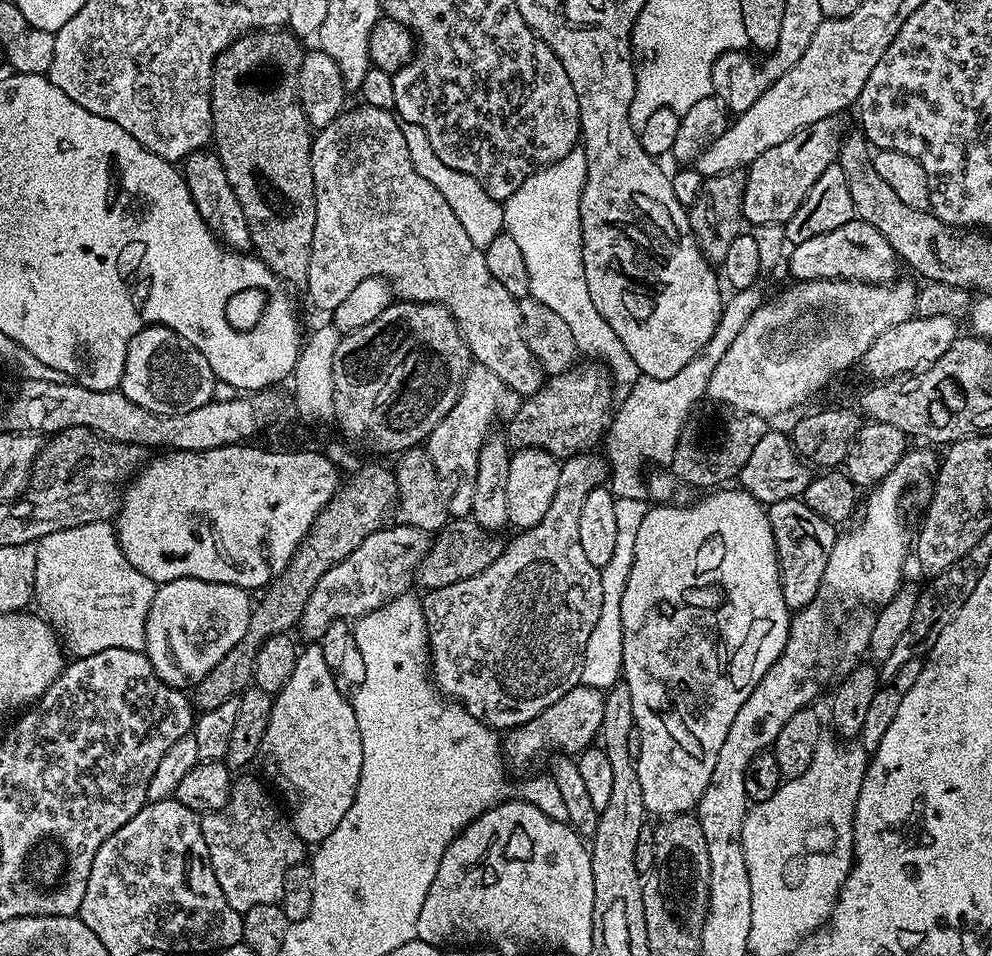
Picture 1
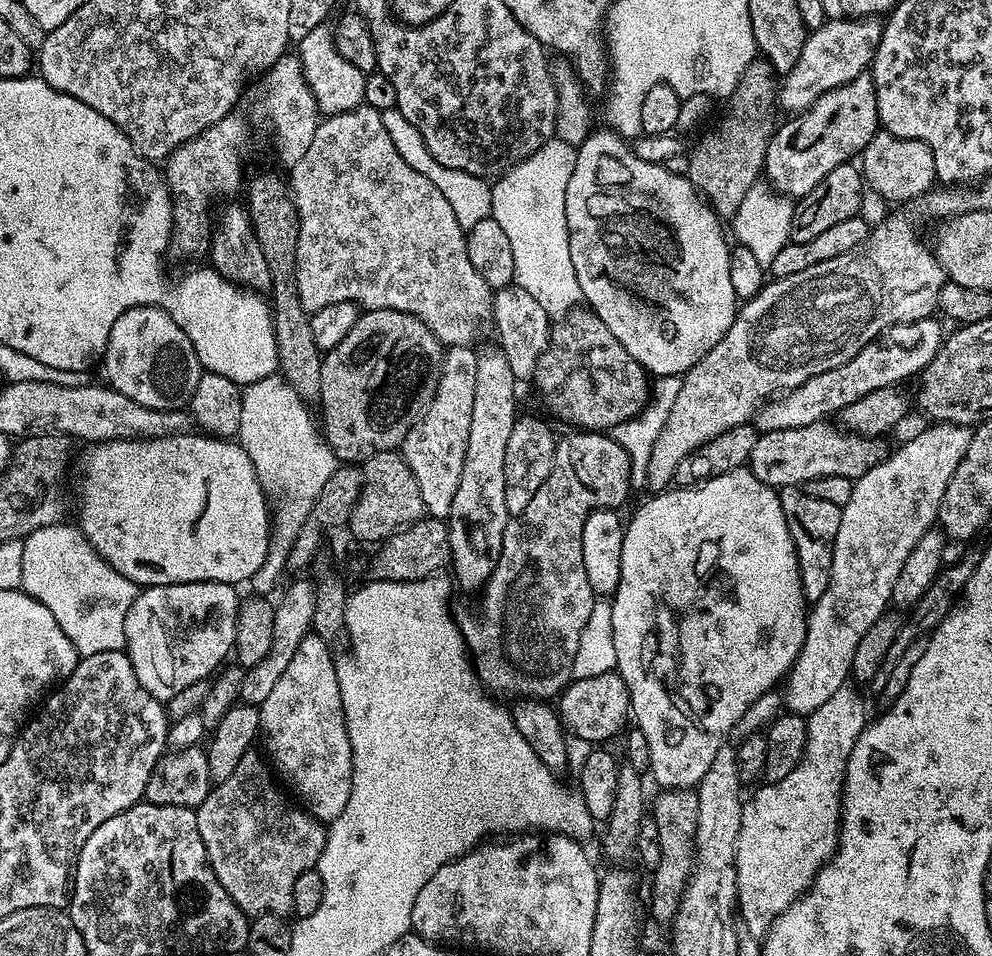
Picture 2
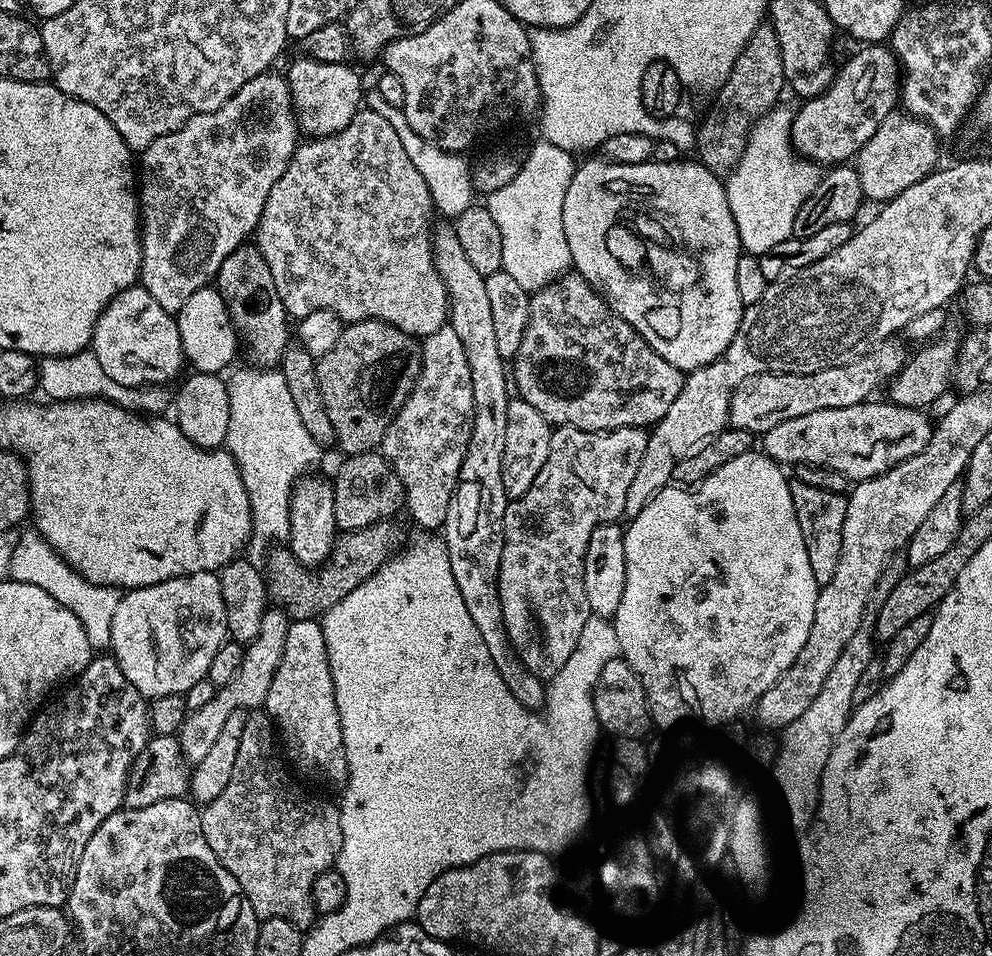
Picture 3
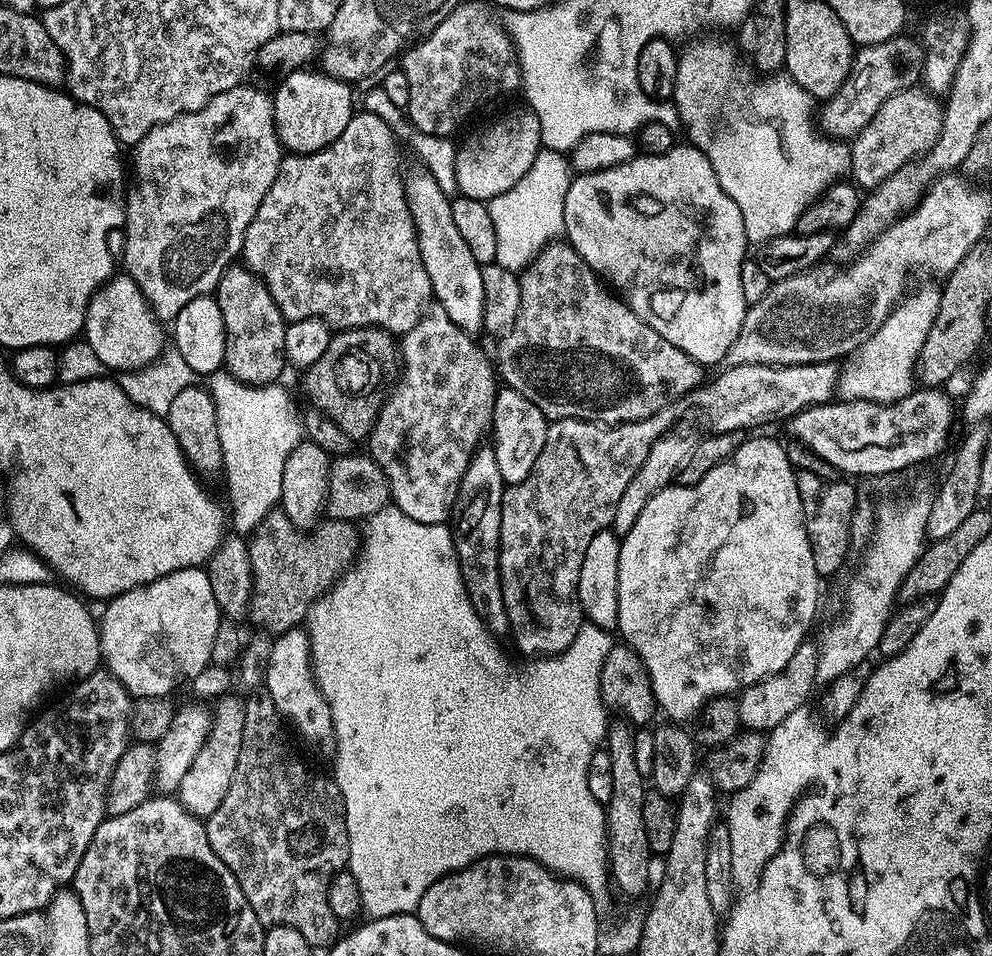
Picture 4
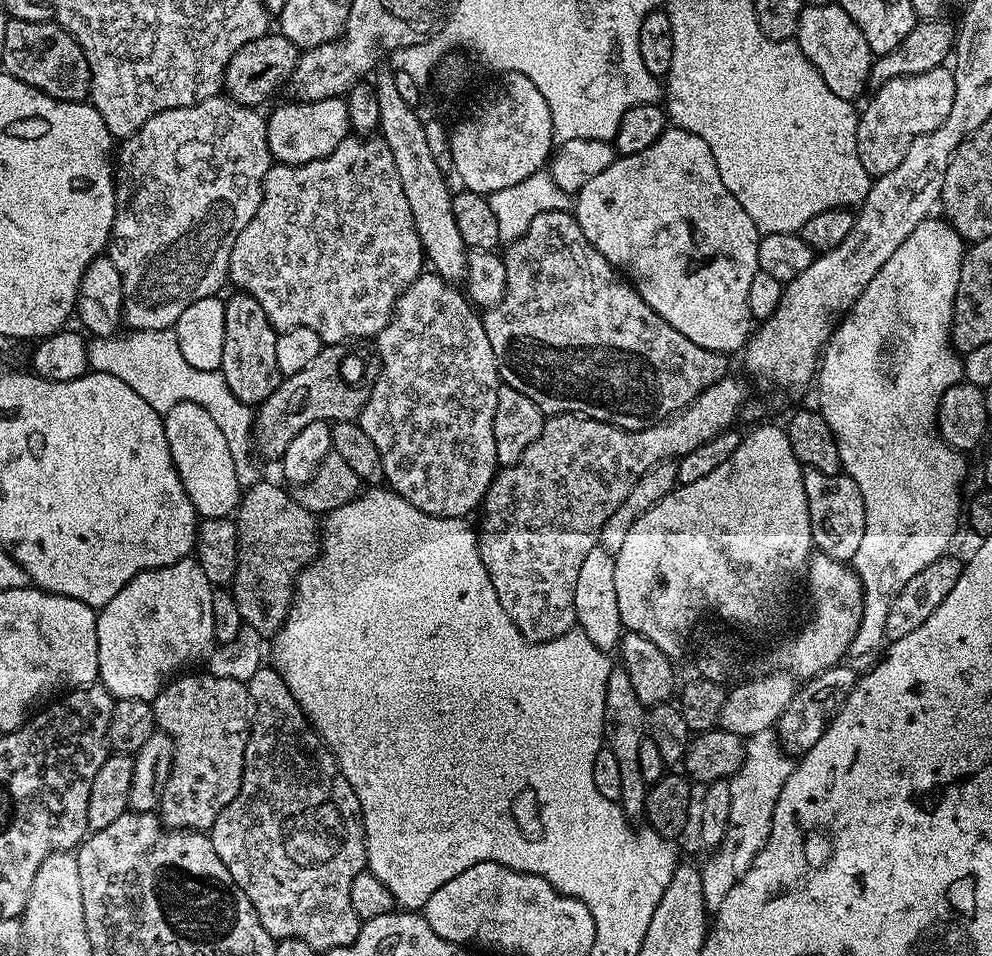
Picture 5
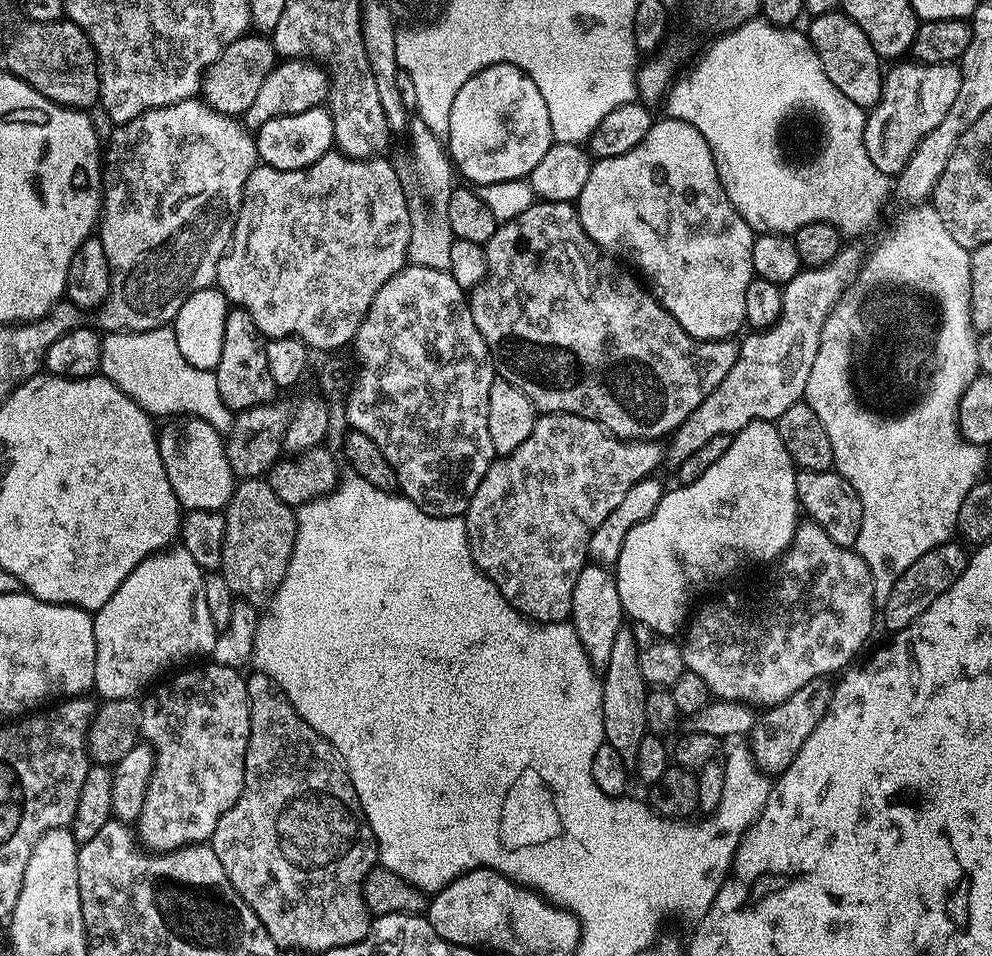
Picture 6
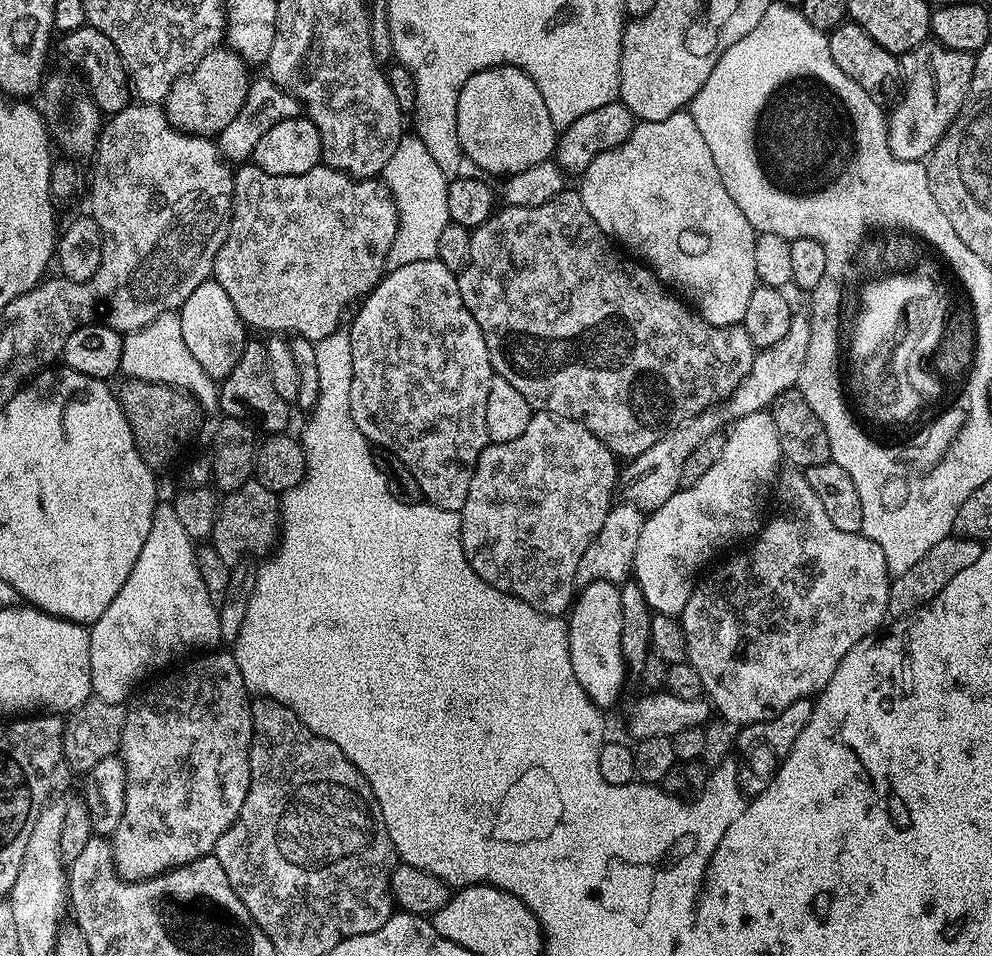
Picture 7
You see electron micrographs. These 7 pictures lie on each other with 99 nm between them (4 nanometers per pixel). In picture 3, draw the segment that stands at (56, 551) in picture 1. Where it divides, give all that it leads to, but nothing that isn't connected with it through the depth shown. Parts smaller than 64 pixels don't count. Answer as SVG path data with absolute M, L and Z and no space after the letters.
M35 530L21 531L18 544L11 555L9 577L18 582L30 582L30 586L39 586L46 590L50 598L66 606L82 622L82 630L86 630L86 638L90 638L93 649L104 650L110 645L110 625L114 622L114 609L122 595L121 589L111 588L109 584L95 584L82 574L75 572L67 562L59 556Z

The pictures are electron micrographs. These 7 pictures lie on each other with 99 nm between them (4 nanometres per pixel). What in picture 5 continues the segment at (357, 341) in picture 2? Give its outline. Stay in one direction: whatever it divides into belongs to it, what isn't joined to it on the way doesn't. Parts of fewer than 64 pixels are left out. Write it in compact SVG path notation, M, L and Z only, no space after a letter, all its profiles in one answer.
M345 342L343 344L330 344L321 347L318 358L306 366L306 370L298 370L298 374L285 376L280 385L270 394L270 398L263 400L254 412L254 448L261 452L266 459L272 462L279 461L283 456L286 446L294 439L298 430L306 430L315 420L325 422L339 422L341 420L355 421L360 411L366 406L370 398L370 390L380 373L380 360L376 357L371 347L367 348L364 342Z

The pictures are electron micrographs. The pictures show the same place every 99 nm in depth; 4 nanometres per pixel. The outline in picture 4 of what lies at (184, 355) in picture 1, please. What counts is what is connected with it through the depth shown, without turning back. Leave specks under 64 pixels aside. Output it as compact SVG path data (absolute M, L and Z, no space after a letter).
M113 274L90 298L86 318L84 319L83 339L87 340L90 350L98 354L98 358L104 363L105 369L116 368L117 373L132 371L135 368L144 368L163 351L164 332L161 321L152 313L152 307L146 302L142 290L127 274Z

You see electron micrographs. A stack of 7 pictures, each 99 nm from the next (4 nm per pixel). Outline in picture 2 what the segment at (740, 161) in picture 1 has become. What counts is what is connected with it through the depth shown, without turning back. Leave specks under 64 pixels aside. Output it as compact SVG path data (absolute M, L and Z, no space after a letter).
M879 19L828 20L811 29L804 37L802 54L788 72L783 73L778 84L778 104L788 114L799 114L809 108L816 99L854 78L869 71L876 48L880 44L882 24Z

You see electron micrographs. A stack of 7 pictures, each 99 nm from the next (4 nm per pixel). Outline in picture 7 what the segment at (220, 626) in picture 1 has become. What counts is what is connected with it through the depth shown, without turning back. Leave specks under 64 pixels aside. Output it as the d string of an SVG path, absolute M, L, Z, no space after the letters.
M171 502L157 503L154 510L154 518L150 522L150 534L146 534L146 542L142 545L142 554L138 554L138 562L134 562L134 570L130 570L130 578L122 582L122 590L114 594L114 602L106 606L106 610L93 620L90 625L88 637L90 638L90 678L92 679L92 695L95 699L105 700L111 704L124 704L137 691L139 682L143 676L151 677L155 668L167 669L171 660L176 660L179 656L187 657L189 654L199 653L201 650L212 650L221 643L219 634L220 609L217 601L206 590L206 582L202 582L202 574L198 574L198 562L196 561L196 548L194 541L186 534L186 529L181 526L178 514L174 514L174 506Z

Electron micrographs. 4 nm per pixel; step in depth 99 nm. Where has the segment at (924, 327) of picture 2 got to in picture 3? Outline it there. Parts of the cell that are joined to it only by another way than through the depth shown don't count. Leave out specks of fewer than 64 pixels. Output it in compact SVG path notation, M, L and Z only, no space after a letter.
M889 338L859 356L851 360L849 364L834 366L826 370L818 370L810 374L790 374L789 372L764 372L760 376L751 376L744 383L738 385L736 393L732 395L730 410L728 411L728 422L733 428L744 428L753 434L769 432L778 422L786 422L790 418L802 418L802 414L814 414L814 410L834 410L842 406L854 406L865 403L868 396L875 388L883 389L888 381L899 372L906 359L906 352L899 344L899 339Z

